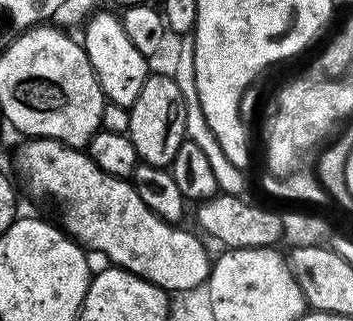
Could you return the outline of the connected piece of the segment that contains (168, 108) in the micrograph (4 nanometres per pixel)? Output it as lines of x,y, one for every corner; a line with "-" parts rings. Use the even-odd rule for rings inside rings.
150,74
128,113
125,129
140,160
159,168
170,166
187,137
187,108
174,77

